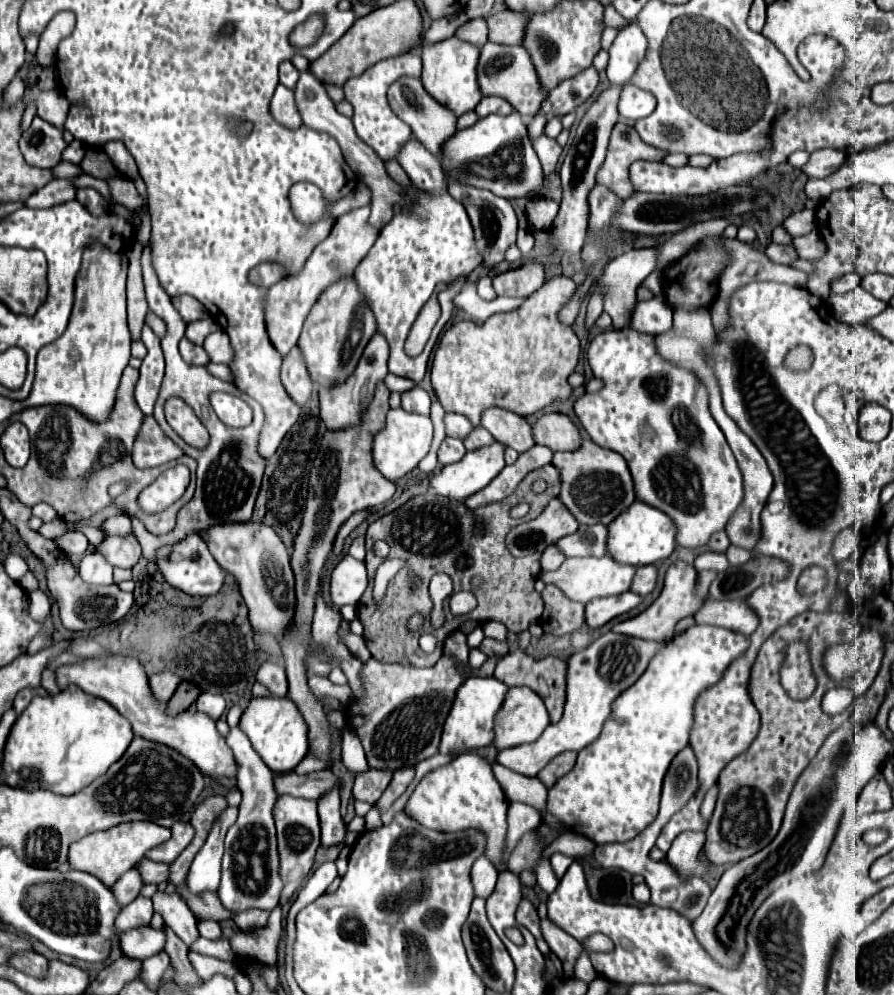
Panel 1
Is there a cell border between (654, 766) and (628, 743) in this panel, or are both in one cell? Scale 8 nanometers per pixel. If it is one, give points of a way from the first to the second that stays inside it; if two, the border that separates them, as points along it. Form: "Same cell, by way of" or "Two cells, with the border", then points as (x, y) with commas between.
Same cell, by way of (640, 757)

